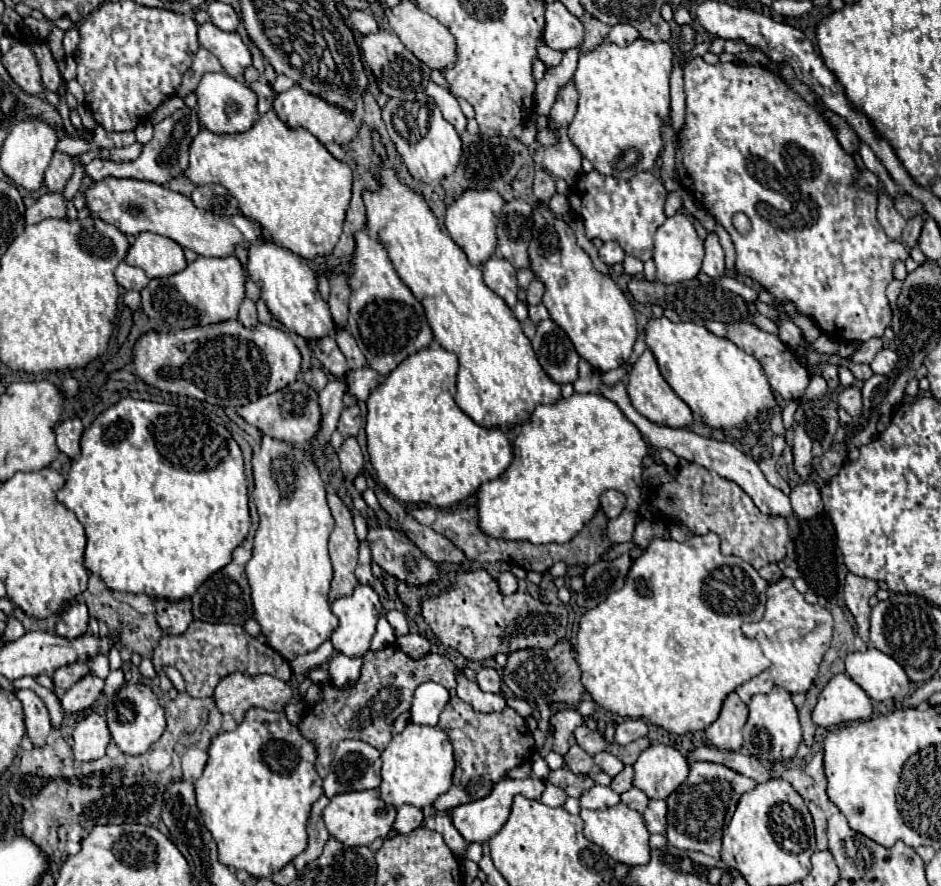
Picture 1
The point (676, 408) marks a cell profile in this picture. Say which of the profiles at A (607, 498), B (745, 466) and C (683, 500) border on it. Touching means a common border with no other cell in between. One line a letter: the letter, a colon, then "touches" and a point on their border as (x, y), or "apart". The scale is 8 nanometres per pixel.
A: apart
B: touches (645, 416)
C: apart

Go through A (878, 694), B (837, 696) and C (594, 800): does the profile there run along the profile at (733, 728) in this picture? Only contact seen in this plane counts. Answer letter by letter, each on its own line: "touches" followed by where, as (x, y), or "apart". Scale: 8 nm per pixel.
A: apart
B: apart
C: apart

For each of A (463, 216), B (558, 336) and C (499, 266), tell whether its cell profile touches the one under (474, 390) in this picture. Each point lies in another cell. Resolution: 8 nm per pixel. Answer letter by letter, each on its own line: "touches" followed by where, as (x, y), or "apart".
A: touches (460, 248)
B: touches (541, 366)
C: touches (493, 290)

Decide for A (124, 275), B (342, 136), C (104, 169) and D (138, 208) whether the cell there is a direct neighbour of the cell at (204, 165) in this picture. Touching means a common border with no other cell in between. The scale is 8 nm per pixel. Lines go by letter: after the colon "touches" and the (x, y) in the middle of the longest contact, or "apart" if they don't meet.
A: apart
B: touches (298, 127)
C: touches (188, 151)
D: touches (255, 223)

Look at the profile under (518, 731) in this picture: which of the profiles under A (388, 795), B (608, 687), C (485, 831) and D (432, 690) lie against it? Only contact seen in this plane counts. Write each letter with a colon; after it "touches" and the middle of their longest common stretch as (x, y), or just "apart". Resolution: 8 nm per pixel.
A: touches (453, 761)
B: apart
C: touches (479, 798)
D: touches (442, 711)

